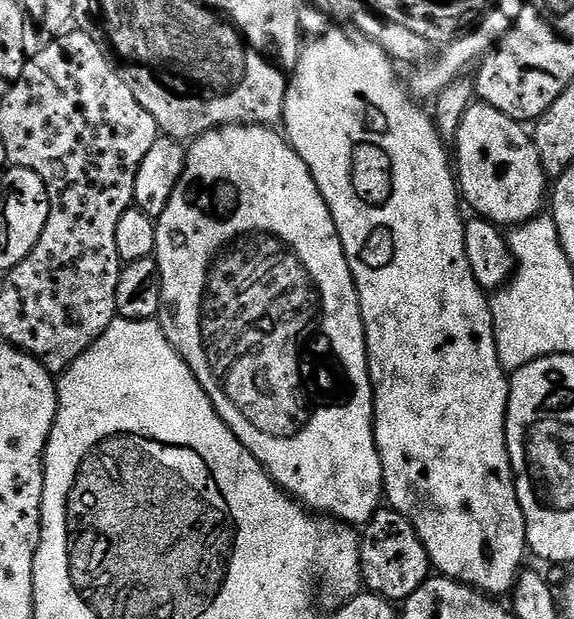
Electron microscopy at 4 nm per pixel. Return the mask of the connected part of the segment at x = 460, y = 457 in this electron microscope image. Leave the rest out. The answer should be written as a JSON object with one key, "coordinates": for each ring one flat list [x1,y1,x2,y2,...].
{"coordinates":[[334,26,303,47,298,63,288,76,280,124,296,154,304,158,304,166,308,166,312,174,332,214,332,222,336,222,336,234,344,246,344,254,348,258,348,266,352,270,352,278,358,291,366,331,366,357,370,367,370,381,374,387,374,437,382,463,382,487,385,499,389,507,404,518,408,518,408,522,412,522,420,542,430,556,431,565,441,575,458,580,461,584,469,584,471,588,476,588,483,594,498,598,501,597,501,592,509,593,513,589,518,573,523,567,522,559,528,556,528,545,526,519,524,510,520,510,514,485,514,471,510,465,506,445,506,407,510,397,510,382,507,369,502,367,496,350,490,300,476,282,472,266,468,262,468,250,464,246,466,225,464,215,462,216,461,210,458,209,460,189,456,183,456,172,452,167,451,153,450,156,446,153,447,145,434,129,431,113,421,112,418,109,421,107,412,99,403,81,402,84,398,81,399,69,390,56,384,54,384,50,376,46,376,42,372,42,364,35,350,32,341,32]]}

